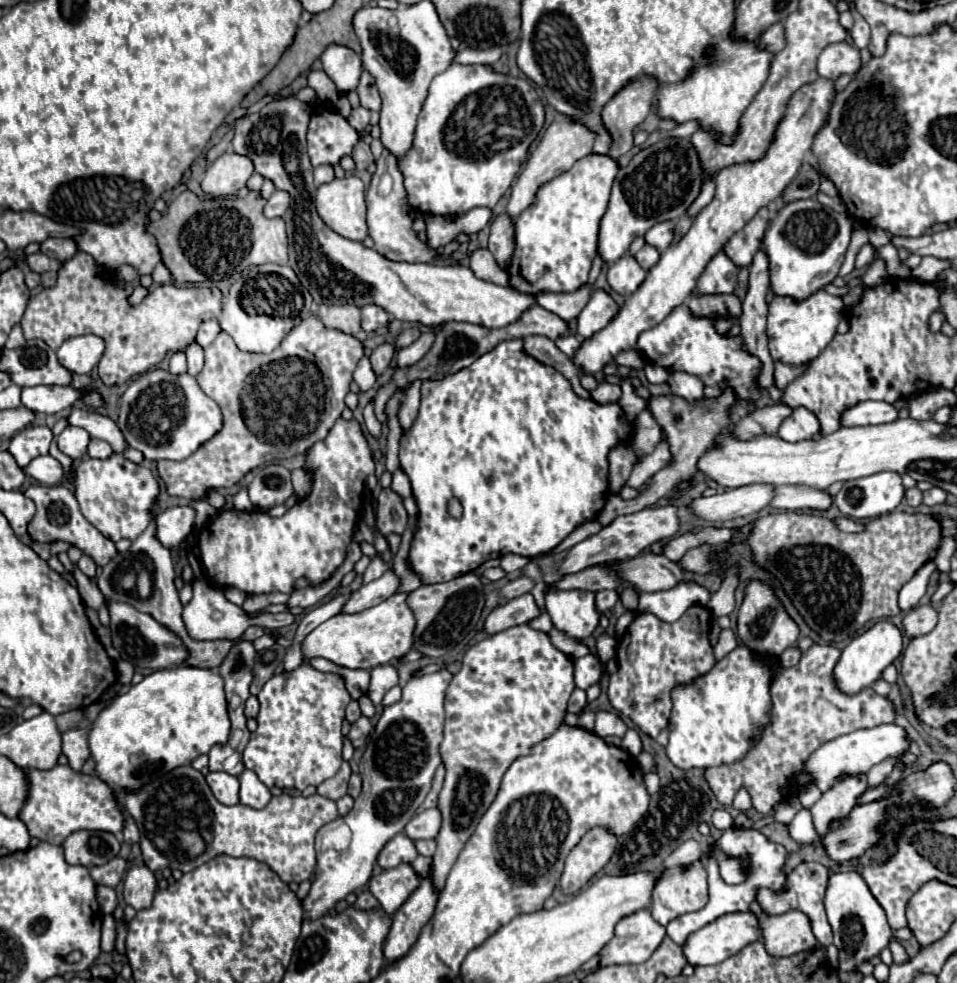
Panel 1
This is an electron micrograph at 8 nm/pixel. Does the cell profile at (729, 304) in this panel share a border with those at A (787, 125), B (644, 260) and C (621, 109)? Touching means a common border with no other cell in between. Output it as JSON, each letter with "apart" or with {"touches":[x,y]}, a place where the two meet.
{"A":{"touches":[689,295]},"B":"apart","C":"apart"}

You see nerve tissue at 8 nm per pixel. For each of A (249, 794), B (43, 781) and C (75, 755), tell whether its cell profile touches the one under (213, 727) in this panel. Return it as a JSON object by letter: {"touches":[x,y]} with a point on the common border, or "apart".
{"A":"apart","B":{"touches":[107,784]},"C":{"touches":[87,742]}}

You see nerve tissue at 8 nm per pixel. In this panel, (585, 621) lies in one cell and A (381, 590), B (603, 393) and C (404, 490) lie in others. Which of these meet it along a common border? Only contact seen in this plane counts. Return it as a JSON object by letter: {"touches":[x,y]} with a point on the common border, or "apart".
{"A":"apart","B":"apart","C":"apart"}

